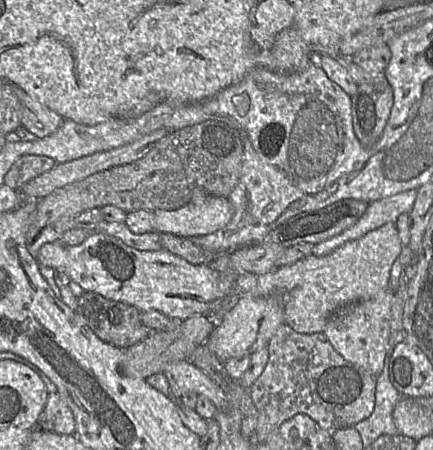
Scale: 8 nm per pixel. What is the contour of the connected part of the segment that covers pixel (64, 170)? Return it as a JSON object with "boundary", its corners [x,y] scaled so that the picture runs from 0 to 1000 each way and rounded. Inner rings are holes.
{"boundary":[[[363,289],[279,327],[249,336],[224,338],[164,360],[129,364],[115,380],[104,382],[62,404],[39,424],[58,444],[92,444],[95,440],[111,436],[122,424],[192,400],[212,387],[316,358],[337,344],[374,304],[383,302],[383,298],[386,293],[381,289]]]}

